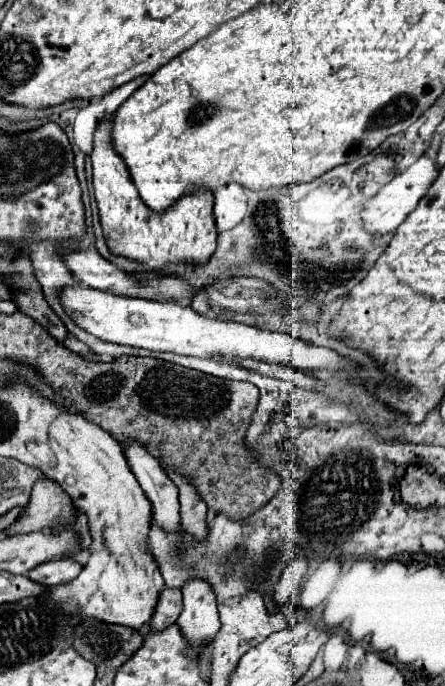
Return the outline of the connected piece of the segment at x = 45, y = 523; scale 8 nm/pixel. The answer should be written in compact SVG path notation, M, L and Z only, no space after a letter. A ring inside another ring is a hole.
M50 479L38 481L32 489L32 499L22 517L12 525L12 535L48 531L56 525L68 525L74 521L72 499L62 491L60 485L54 485Z

